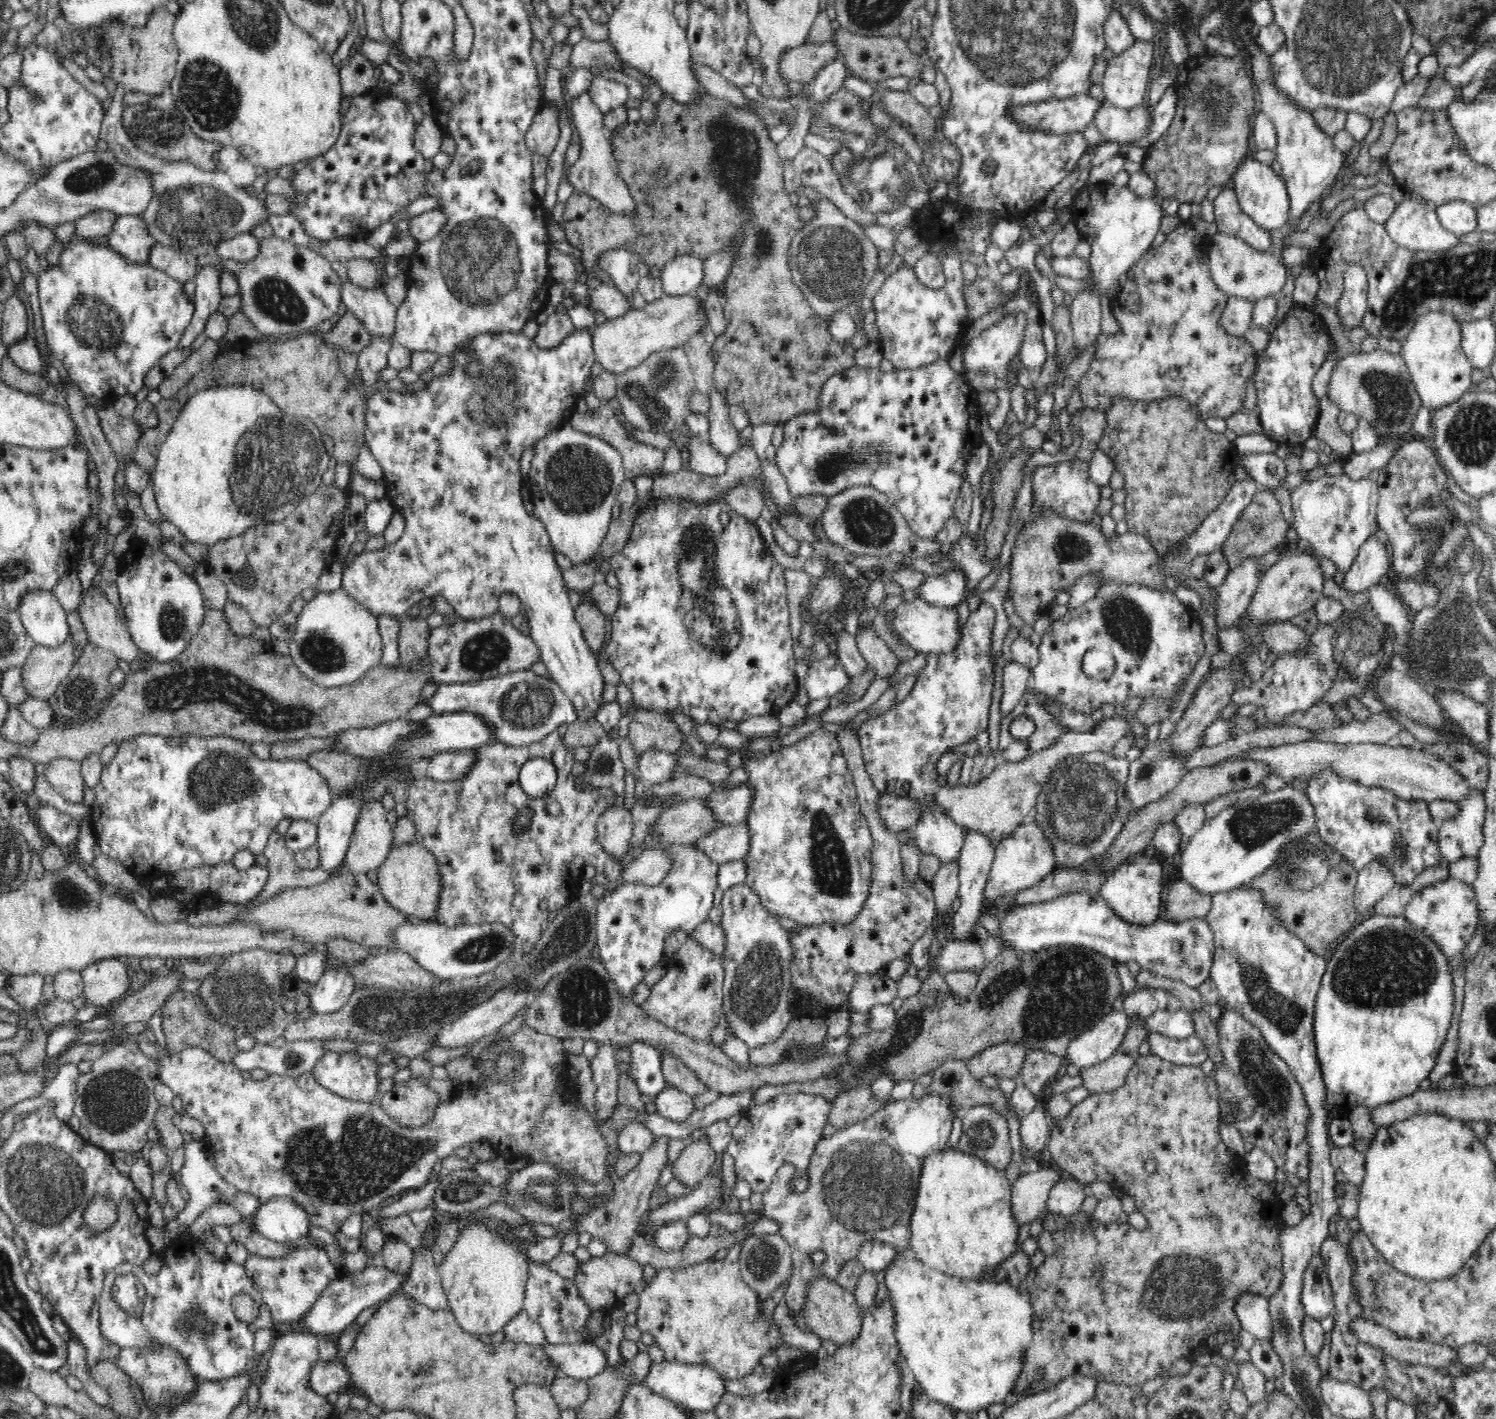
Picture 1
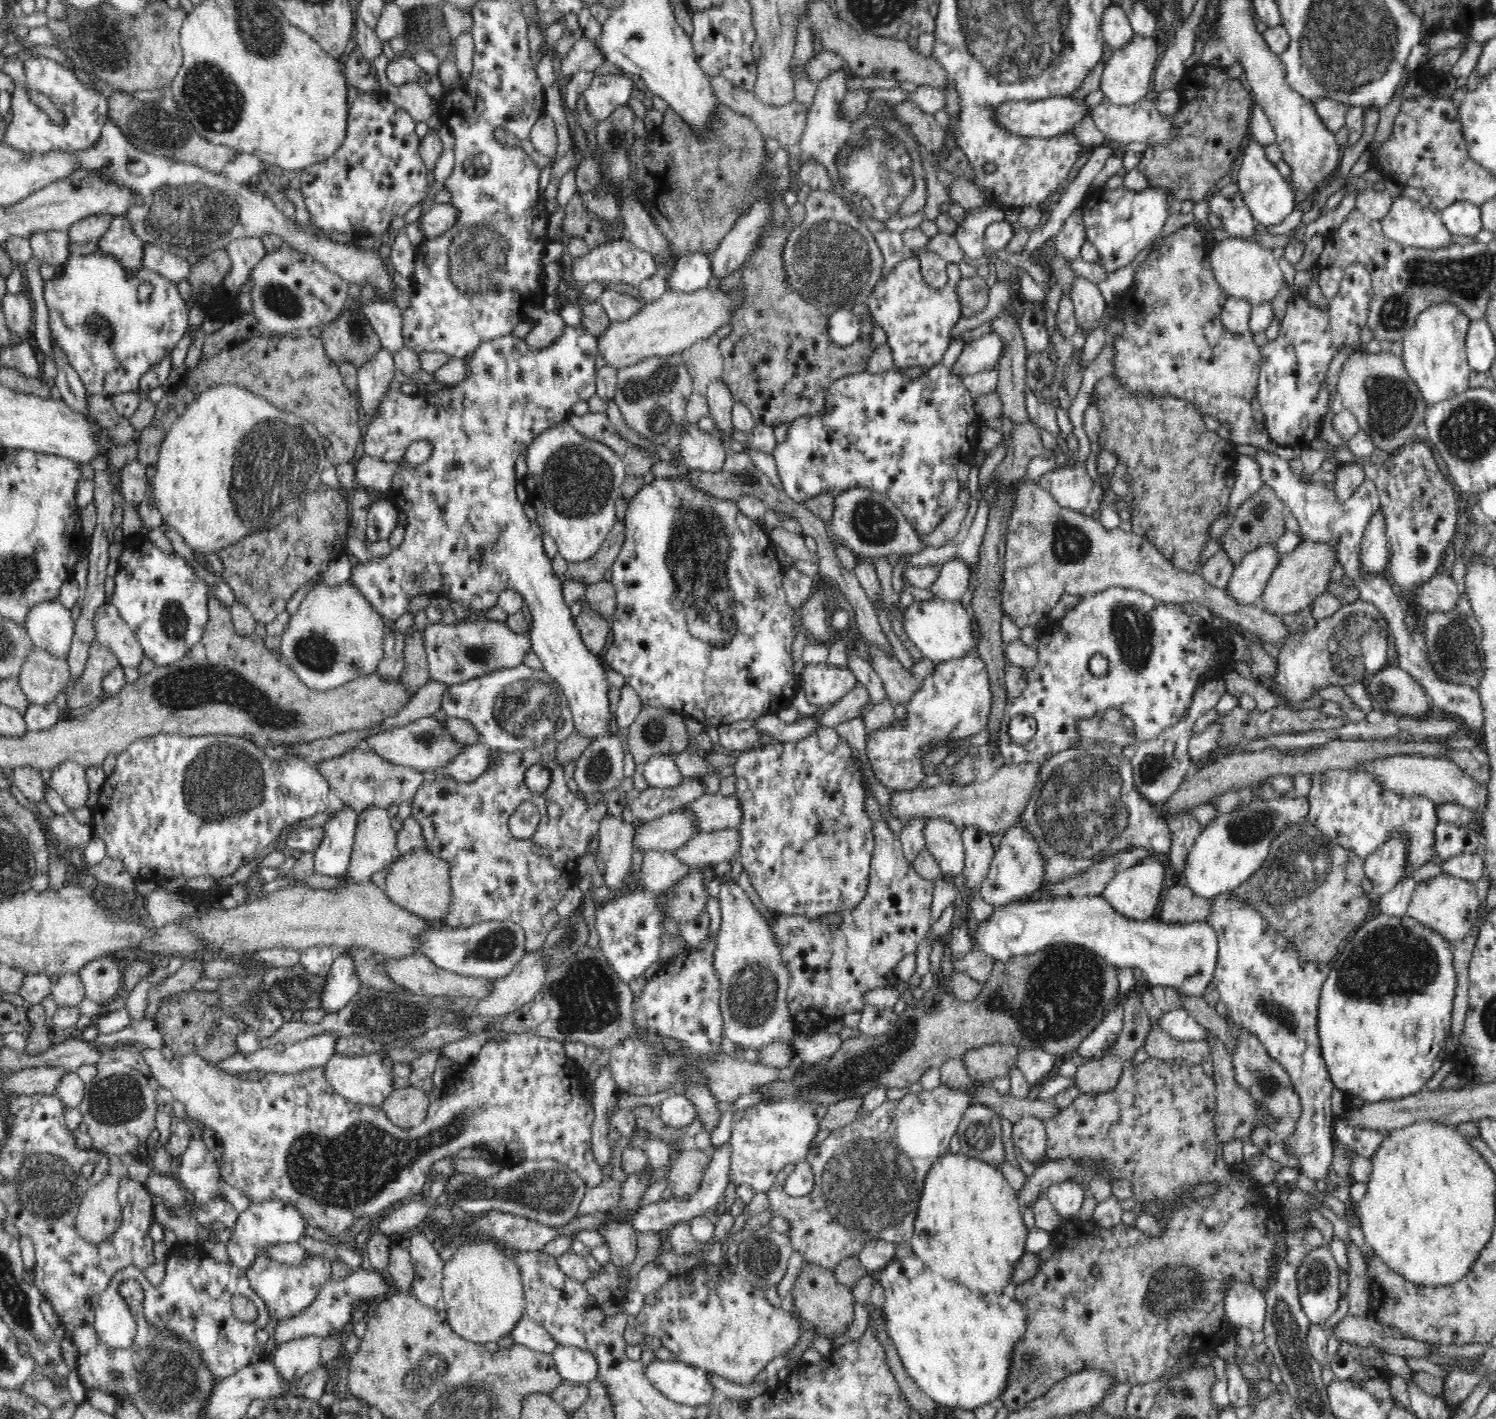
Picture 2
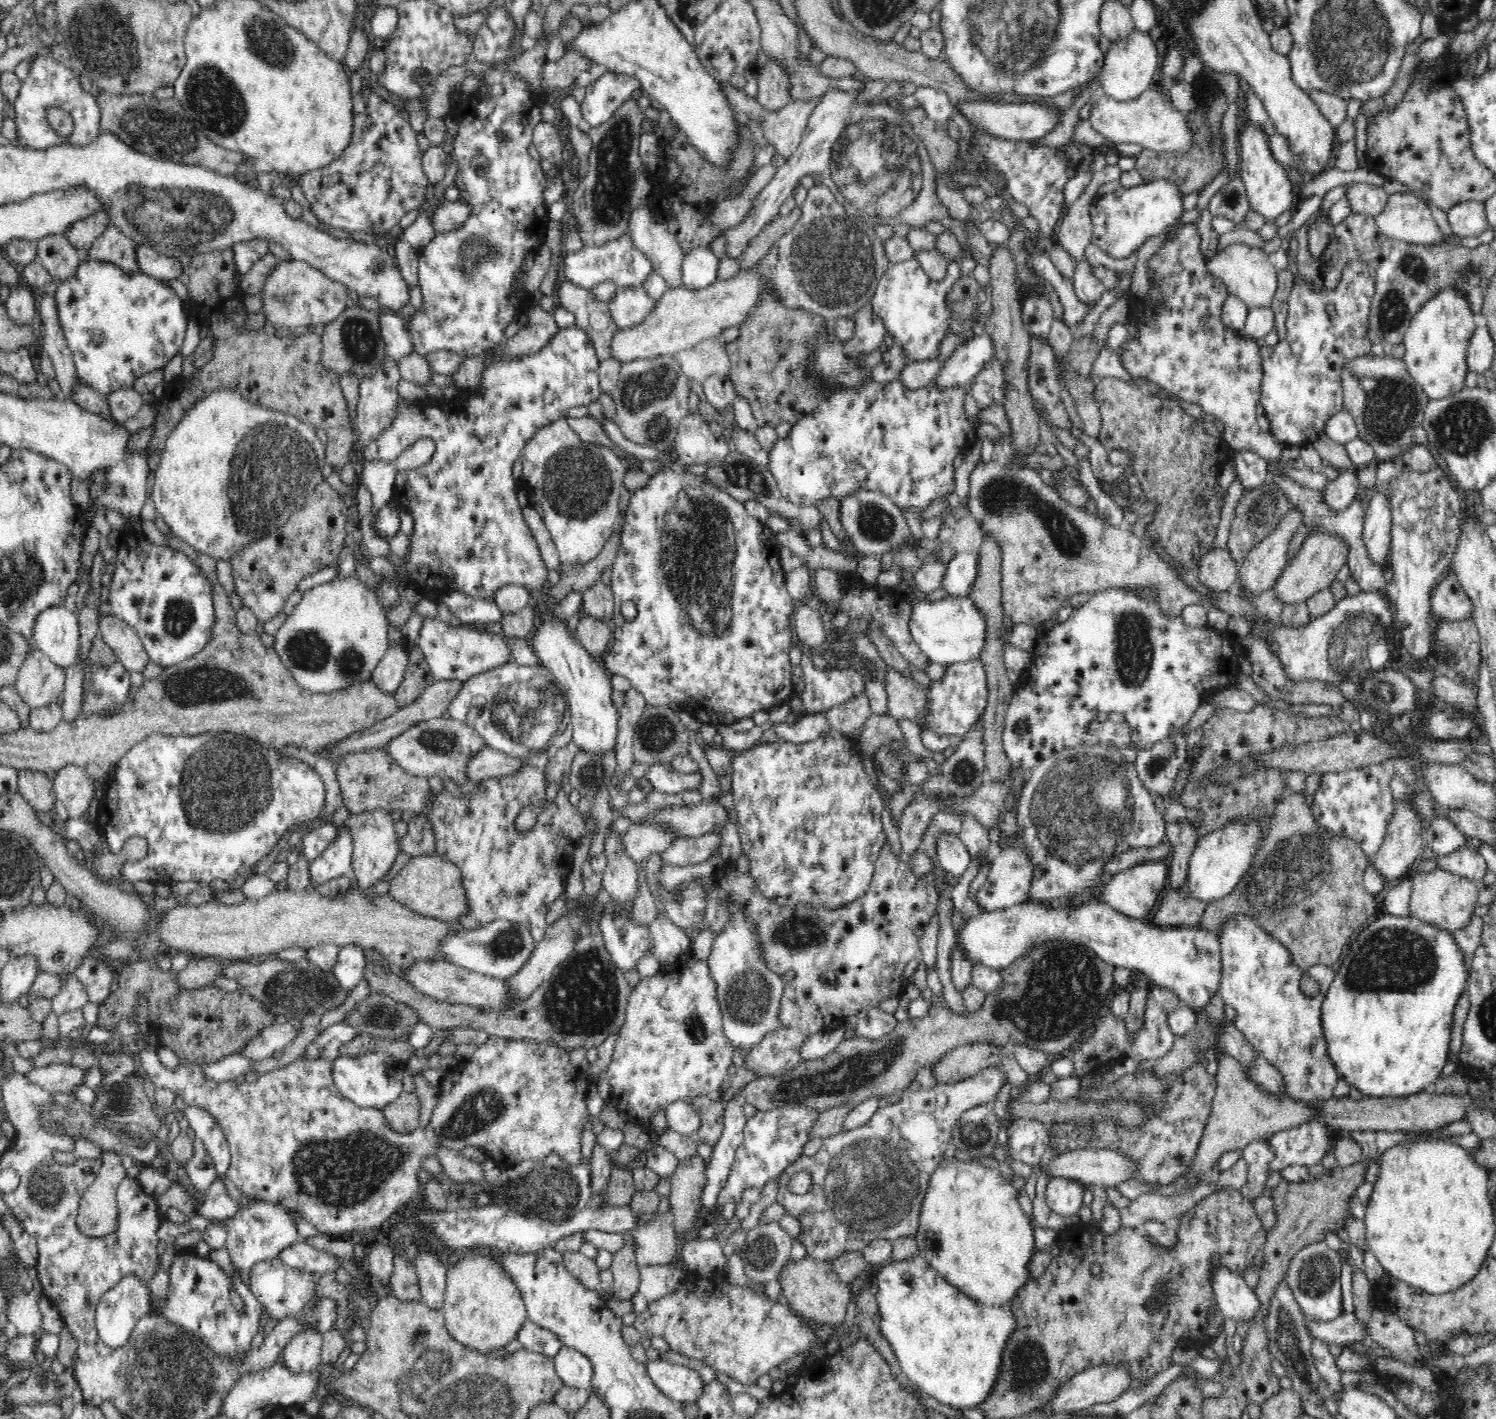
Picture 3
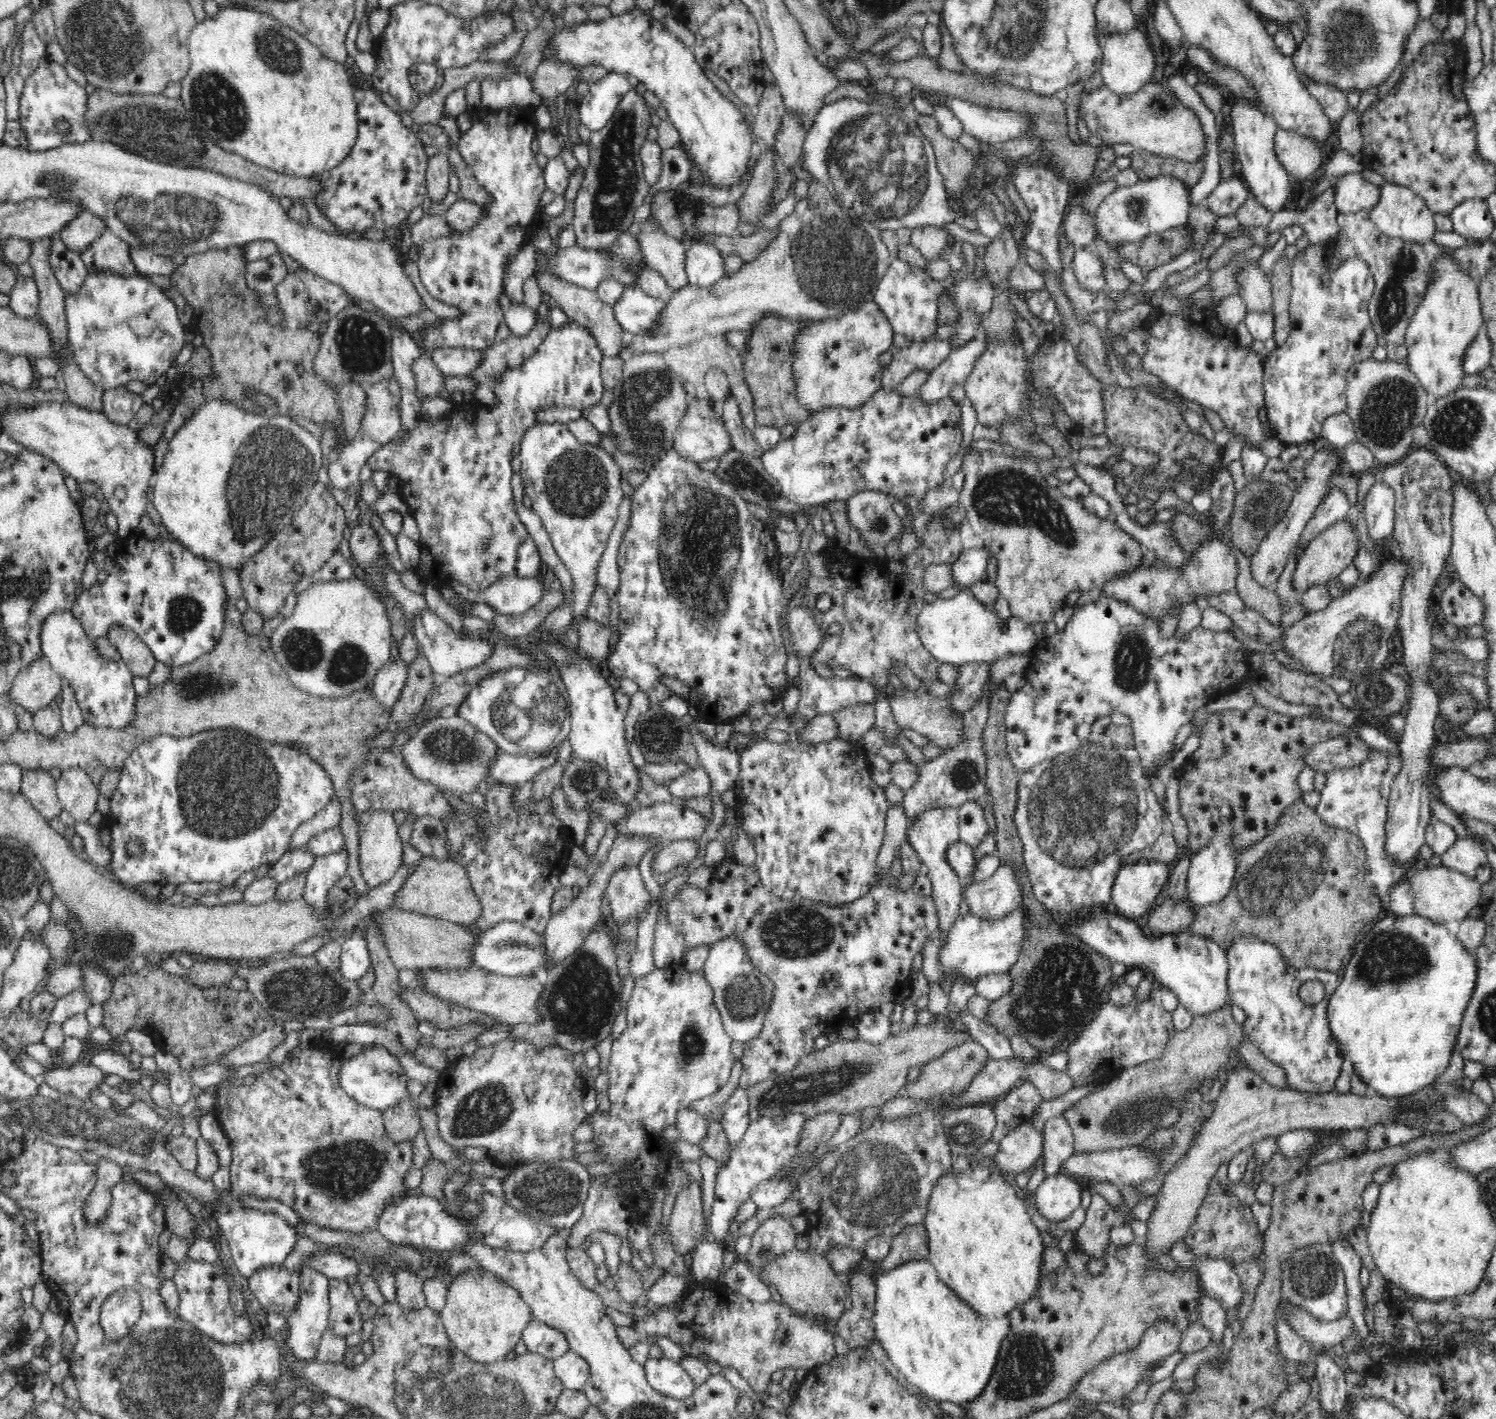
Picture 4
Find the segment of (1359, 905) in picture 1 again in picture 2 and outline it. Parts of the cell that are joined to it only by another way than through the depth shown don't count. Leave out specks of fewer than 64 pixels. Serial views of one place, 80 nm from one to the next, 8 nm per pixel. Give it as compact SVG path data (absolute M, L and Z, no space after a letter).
M1390 837L1379 849L1376 849L1374 853L1368 855L1363 862L1364 877L1373 882L1372 889L1366 894L1363 893L1366 900L1371 902L1372 900L1380 899L1382 894L1386 894L1389 890L1392 890L1400 878L1404 878L1404 864L1408 862L1408 838L1404 837Z

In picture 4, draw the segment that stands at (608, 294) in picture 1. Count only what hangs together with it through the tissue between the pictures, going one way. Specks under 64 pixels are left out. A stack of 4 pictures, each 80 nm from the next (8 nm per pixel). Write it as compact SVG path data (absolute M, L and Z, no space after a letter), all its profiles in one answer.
M626 286L620 300L613 304L615 318L627 335L644 335L657 326L664 301L643 292L640 286Z

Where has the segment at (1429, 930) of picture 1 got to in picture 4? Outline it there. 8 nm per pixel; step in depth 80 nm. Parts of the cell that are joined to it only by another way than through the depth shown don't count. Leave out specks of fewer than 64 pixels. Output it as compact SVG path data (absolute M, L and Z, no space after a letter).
M1421 864L1407 877L1414 893L1414 914L1429 921L1444 925L1450 920L1463 921L1472 908L1480 905L1480 888L1478 879L1466 876L1461 872L1446 868L1444 865L1423 867Z

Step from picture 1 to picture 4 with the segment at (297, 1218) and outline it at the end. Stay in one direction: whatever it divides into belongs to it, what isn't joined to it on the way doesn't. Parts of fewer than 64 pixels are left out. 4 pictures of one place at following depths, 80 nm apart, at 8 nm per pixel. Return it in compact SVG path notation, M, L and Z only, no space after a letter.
M240 1209L240 1224L231 1215L224 1217L220 1226L229 1241L235 1266L244 1281L261 1267L282 1265L298 1239L295 1229L274 1212L264 1214L256 1210Z

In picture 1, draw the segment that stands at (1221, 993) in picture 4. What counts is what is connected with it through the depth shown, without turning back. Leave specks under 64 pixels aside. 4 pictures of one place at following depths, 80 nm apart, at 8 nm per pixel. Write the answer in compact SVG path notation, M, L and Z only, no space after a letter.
M1080 892L1074 893L1070 895L1063 895L1062 897L1054 898L1054 900L1048 902L1039 902L1034 904L1022 905L1019 907L1014 907L1013 909L1006 909L1001 913L996 914L998 918L998 924L1000 926L1000 936L1004 943L1006 943L1006 949L1008 950L1021 950L1022 952L1036 952L1040 949L1048 949L1056 946L1074 946L1074 947L1083 947L1088 950L1092 949L1100 954L1103 954L1106 958L1112 959L1116 964L1125 964L1128 960L1134 960L1134 962L1138 962L1140 967L1149 970L1154 973L1159 978L1164 978L1165 981L1168 981L1170 978L1172 980L1179 980L1183 982L1186 986L1190 986L1192 988L1197 989L1198 986L1202 982L1204 982L1208 977L1210 977L1210 968L1212 968L1212 960L1213 960L1213 950L1214 946L1214 933L1210 928L1210 925L1204 918L1192 918L1192 919L1184 919L1178 921L1178 924L1174 924L1174 921L1161 921L1158 920L1152 925L1148 925L1147 927L1142 927L1140 925L1130 925L1128 922L1121 920L1120 917L1116 916L1116 913L1108 906L1108 903L1102 898L1102 895L1093 892Z

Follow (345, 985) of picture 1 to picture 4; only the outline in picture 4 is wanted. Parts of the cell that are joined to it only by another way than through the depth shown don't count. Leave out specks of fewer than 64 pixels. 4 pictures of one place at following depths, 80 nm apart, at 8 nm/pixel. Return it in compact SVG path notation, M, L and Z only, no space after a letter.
M351 934L350 938L341 942L338 972L342 974L342 977L350 981L358 981L370 966L372 966L372 961L370 961L367 941L361 938L360 934Z

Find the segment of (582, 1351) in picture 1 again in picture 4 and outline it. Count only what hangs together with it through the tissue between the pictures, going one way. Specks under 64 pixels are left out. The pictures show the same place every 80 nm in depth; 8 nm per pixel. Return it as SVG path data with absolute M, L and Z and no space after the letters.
M571 1349L553 1359L555 1375L561 1380L563 1388L582 1391L590 1376L589 1364Z

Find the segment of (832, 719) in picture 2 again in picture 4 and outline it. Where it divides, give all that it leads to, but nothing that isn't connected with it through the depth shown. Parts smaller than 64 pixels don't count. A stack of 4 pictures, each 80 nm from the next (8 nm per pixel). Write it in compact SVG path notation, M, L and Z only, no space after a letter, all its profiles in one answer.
M859 703L837 711L832 716L839 727L839 737L844 741L859 743L864 734L875 727L875 707Z

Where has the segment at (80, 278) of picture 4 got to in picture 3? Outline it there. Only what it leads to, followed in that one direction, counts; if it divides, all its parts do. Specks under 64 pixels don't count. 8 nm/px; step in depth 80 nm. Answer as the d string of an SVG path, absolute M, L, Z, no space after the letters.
M50 234L37 242L37 256L42 265L56 279L66 279L80 264L79 250L76 250L64 234Z

